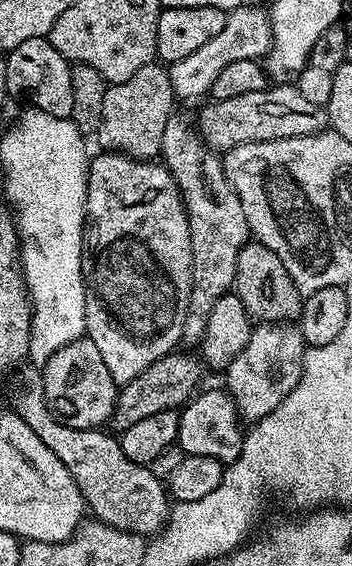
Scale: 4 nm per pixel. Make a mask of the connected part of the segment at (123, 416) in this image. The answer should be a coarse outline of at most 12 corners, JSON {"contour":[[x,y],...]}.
{"contour":[[165,354],[119,389],[121,432],[194,398],[203,363]]}

